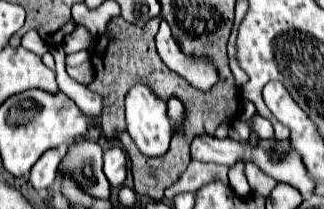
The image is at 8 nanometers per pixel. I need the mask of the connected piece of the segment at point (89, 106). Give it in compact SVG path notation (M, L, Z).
M62 46L51 47L50 51L55 60L56 79L60 91L64 91L70 99L74 99L76 105L82 109L82 113L86 113L88 117L100 117L102 97L68 75L65 63L66 54Z

